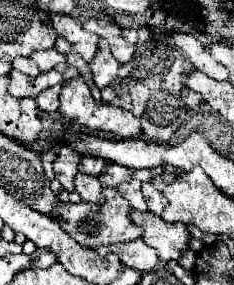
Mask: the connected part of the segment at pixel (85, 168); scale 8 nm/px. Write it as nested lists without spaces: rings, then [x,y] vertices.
[[[85,154],[85,156],[81,158],[81,162],[79,162],[79,172],[99,176],[105,166],[107,166],[107,162],[105,162],[103,158],[99,158],[99,156],[87,156],[87,154]]]

